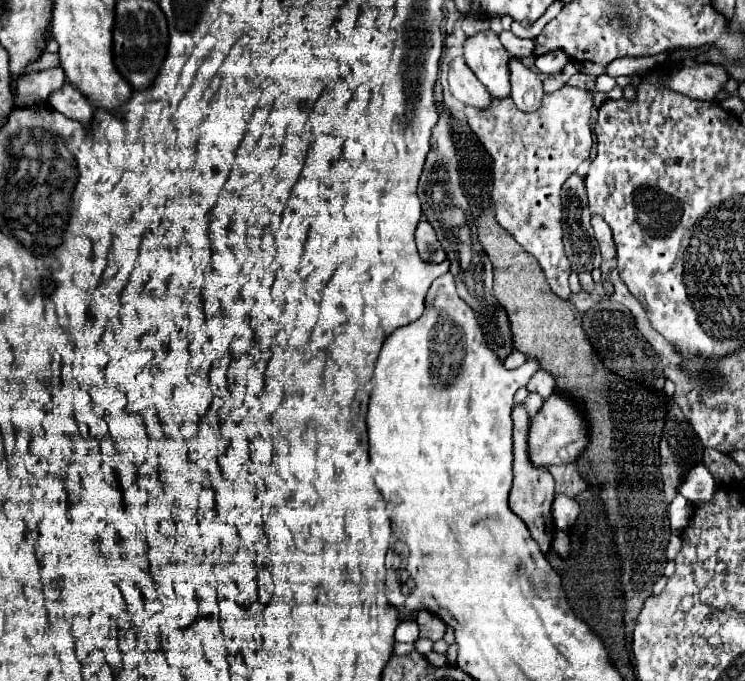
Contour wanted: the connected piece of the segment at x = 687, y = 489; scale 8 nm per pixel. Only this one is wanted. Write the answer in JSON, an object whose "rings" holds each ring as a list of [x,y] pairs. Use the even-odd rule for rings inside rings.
{"rings":[[[697,465],[693,467],[693,471],[689,471],[689,477],[685,477],[685,481],[681,483],[679,493],[693,505],[709,503],[717,493],[717,483],[703,465]]]}

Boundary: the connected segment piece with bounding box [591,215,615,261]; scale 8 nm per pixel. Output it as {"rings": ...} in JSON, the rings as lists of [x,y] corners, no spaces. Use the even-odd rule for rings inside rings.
{"rings":[[[593,215],[591,217],[591,225],[595,229],[595,239],[599,243],[599,249],[601,249],[601,255],[603,259],[613,259],[615,257],[615,243],[613,243],[613,235],[611,235],[611,229],[609,225],[605,223],[605,219],[601,215]]]}

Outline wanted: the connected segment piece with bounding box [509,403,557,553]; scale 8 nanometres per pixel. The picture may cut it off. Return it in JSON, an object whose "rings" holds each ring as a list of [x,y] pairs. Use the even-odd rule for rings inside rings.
{"rings":[[[523,403],[513,407],[513,487],[509,495],[509,507],[511,511],[523,519],[523,523],[529,527],[533,539],[539,543],[541,551],[547,553],[551,547],[553,535],[557,531],[553,517],[551,517],[551,503],[555,497],[555,481],[553,475],[549,473],[547,467],[537,467],[533,465],[529,457],[529,425],[531,425],[531,415],[525,409]]]}

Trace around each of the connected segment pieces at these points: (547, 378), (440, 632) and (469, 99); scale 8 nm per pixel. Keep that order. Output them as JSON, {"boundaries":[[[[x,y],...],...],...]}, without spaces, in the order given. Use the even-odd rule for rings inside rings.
{"boundaries":[[[[537,371],[537,373],[529,379],[527,389],[529,389],[529,391],[535,391],[535,393],[539,393],[543,399],[547,399],[547,397],[553,395],[555,389],[557,389],[555,375],[549,373],[549,371]]],[[[419,611],[417,613],[417,623],[419,623],[419,637],[427,637],[431,641],[439,641],[443,639],[445,631],[447,631],[447,625],[441,617],[433,615],[431,611]]],[[[463,57],[453,59],[449,65],[449,89],[451,89],[453,97],[463,101],[465,105],[479,107],[479,109],[489,107],[489,101],[491,101],[489,91],[473,75],[473,71],[467,67]]]]}

